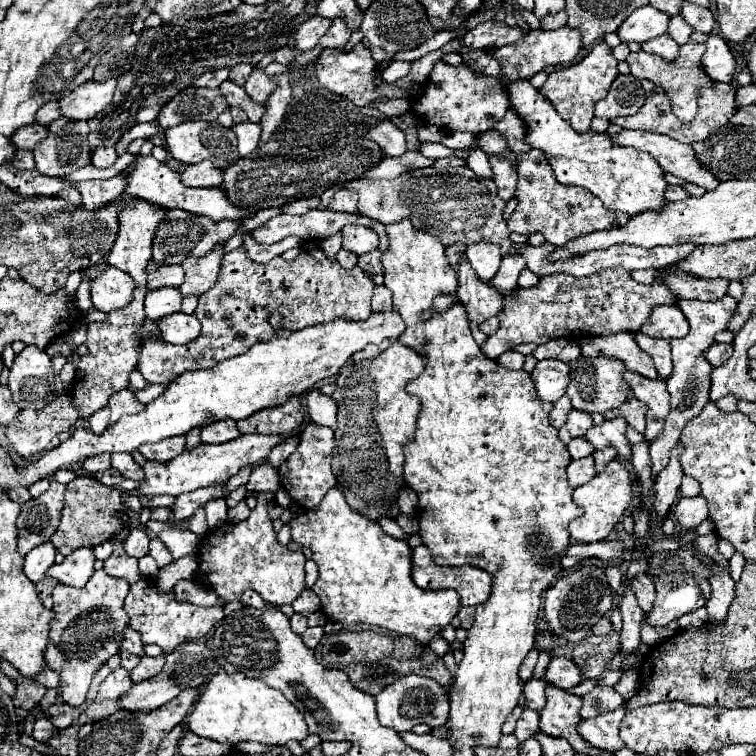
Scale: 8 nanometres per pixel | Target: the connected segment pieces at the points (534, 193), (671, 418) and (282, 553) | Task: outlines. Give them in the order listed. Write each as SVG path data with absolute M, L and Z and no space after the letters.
M487 130L485 134L479 134L477 140L473 142L473 148L483 150L487 156L507 158L509 162L513 162L513 166L517 170L515 198L519 200L519 204L517 204L515 212L511 214L511 220L507 220L511 232L519 232L519 234L541 232L547 242L551 242L555 246L565 246L567 242L581 238L595 230L605 230L605 228L615 228L615 226L621 228L629 220L627 214L617 214L617 212L605 210L601 206L601 202L597 198L593 198L593 194L589 194L587 190L581 190L577 186L565 186L565 184L557 182L553 168L549 166L549 160L545 158L545 154L541 154L541 150L513 154L505 142L505 136L497 134L497 130Z
M725 296L717 302L699 302L699 300L679 300L677 306L685 314L691 330L685 338L673 338L671 340L671 354L673 354L673 374L667 378L667 390L671 396L671 410L665 418L665 430L657 442L649 442L649 456L653 466L653 476L657 476L669 460L669 450L677 444L677 438L681 436L681 430L689 420L693 420L703 406L709 402L709 388L711 388L711 366L705 358L705 350L715 344L715 334L723 332L729 324L729 318L733 318L737 302L731 296Z
M257 494L257 506L245 522L225 522L209 530L197 554L199 560L199 582L213 588L223 602L233 602L243 590L255 590L261 598L273 606L293 604L305 590L305 556L303 552L289 552L277 540L271 518L267 516L267 500L273 494Z

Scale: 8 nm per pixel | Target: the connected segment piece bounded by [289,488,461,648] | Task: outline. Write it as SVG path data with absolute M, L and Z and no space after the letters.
M331 488L321 504L315 510L301 512L295 520L289 522L291 536L301 546L309 548L313 552L313 560L319 566L319 578L313 584L313 592L319 596L323 612L335 620L341 622L345 628L351 624L373 624L381 626L389 632L407 634L417 640L421 648L427 648L429 642L441 634L441 630L451 624L451 620L457 616L461 604L459 594L455 590L421 590L415 586L411 577L412 554L411 548L403 540L395 540L387 536L377 522L371 522L357 514L349 504L345 502L345 496L339 488Z

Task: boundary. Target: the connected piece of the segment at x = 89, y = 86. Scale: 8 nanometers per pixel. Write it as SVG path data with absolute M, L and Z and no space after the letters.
M109 78L103 82L89 80L77 86L69 96L59 100L63 116L71 120L93 118L93 114L99 114L111 102L115 86L117 86L117 78Z

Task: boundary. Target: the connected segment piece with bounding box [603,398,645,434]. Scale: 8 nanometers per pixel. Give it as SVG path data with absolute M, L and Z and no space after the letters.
M629 398L625 404L621 404L619 408L613 408L613 410L609 410L609 412L605 412L603 416L605 416L607 420L613 420L613 418L621 416L621 418L625 418L627 424L629 424L631 428L635 428L639 434L643 434L643 430L645 430L645 404L643 404L641 400L637 400L637 398Z

